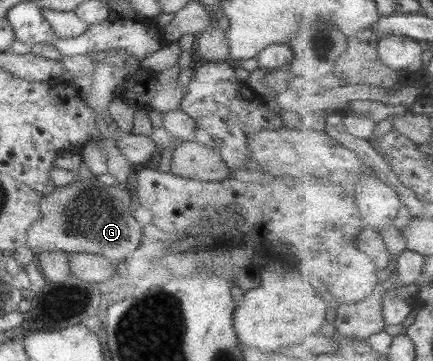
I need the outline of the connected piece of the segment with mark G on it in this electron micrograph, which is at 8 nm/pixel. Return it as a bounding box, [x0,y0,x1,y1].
[26,173,142,263]

